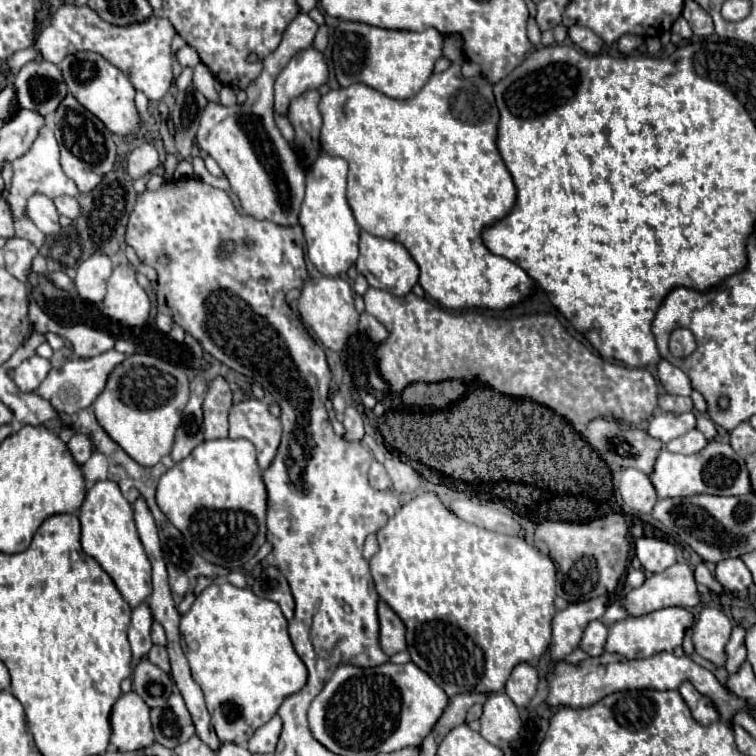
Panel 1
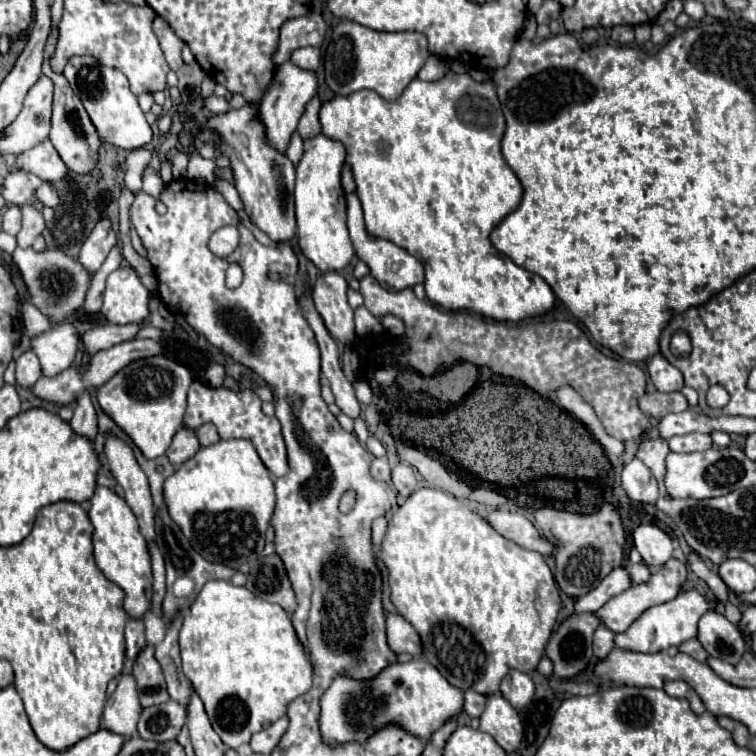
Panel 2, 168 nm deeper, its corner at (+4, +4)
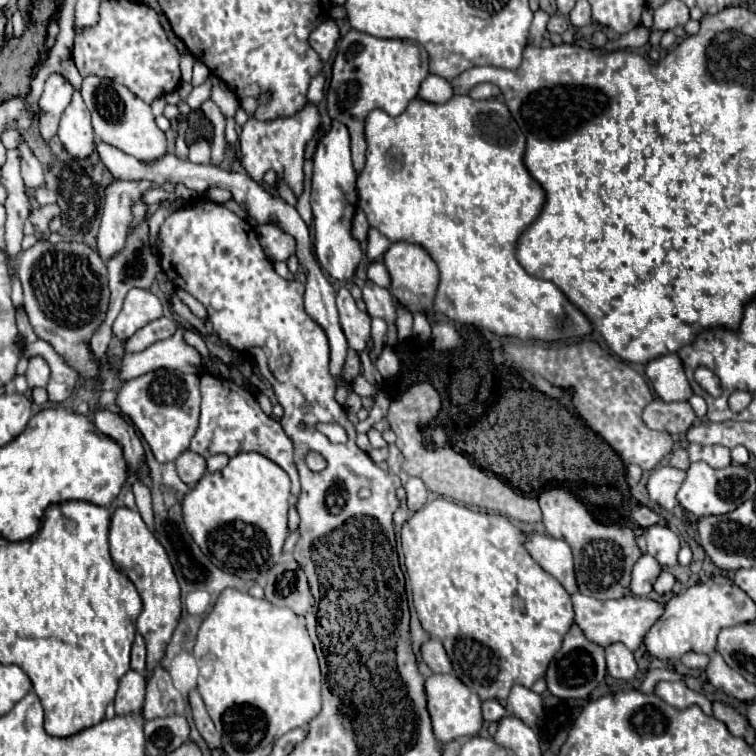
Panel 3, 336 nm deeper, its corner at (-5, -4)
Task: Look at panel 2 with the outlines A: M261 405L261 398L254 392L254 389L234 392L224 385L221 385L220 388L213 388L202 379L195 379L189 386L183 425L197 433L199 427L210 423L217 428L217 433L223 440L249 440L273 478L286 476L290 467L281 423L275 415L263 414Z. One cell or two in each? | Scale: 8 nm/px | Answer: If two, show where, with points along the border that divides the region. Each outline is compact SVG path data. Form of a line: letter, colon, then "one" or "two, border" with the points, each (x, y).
A: one

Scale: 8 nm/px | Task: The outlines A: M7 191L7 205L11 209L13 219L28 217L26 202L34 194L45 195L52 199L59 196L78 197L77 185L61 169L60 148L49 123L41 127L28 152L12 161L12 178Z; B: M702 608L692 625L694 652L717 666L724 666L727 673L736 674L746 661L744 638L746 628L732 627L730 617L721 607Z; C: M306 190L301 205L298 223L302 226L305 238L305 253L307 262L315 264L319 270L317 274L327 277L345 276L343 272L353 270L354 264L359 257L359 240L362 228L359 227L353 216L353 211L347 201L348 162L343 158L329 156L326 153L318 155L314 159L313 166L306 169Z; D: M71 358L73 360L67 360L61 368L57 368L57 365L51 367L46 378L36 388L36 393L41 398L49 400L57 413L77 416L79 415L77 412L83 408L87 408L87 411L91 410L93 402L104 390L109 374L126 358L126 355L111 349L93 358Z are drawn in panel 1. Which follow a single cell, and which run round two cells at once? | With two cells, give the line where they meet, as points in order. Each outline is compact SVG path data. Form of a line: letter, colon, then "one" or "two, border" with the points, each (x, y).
A: one
B: two, border (732, 627), (724, 645), (724, 665)
C: one
D: one

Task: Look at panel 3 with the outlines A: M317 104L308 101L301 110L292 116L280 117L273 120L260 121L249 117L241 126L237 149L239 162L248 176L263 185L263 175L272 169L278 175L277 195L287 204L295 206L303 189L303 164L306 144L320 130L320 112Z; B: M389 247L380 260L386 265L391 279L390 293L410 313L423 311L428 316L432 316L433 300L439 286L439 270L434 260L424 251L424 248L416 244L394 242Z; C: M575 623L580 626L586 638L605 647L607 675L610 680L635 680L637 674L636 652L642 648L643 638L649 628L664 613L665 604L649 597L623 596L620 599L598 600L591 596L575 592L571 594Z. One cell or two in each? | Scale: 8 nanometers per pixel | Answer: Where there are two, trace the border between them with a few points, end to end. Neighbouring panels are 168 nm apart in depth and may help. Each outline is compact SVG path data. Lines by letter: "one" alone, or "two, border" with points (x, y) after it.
A: one
B: one
C: two, border (604, 646), (619, 641), (624, 643), (634, 653)

